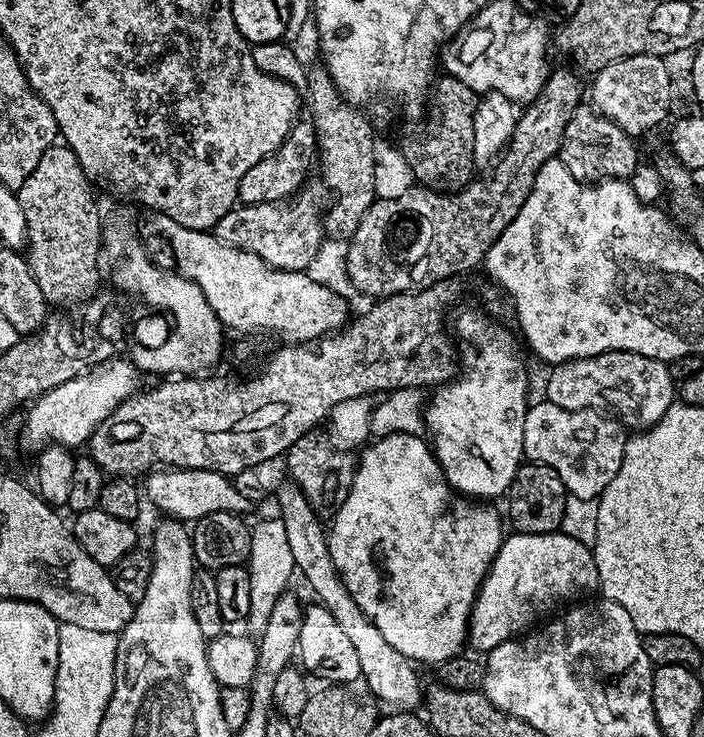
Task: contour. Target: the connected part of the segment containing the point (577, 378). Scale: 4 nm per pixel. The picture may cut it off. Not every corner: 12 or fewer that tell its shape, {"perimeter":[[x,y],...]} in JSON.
{"perimeter":[[603,352],[549,371],[547,403],[632,430],[674,402],[663,360]]}

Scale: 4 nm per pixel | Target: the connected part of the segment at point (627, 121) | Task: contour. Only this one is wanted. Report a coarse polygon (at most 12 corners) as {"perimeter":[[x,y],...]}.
{"perimeter":[[659,56],[595,73],[590,104],[633,138],[672,108]]}

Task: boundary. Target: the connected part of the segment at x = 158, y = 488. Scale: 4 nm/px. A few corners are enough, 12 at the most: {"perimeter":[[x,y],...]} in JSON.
{"perimeter":[[214,470],[153,471],[142,484],[165,517],[244,514],[248,500]]}

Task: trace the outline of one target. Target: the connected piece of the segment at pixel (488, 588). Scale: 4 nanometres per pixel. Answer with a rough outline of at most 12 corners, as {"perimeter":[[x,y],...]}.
{"perimeter":[[511,533],[484,576],[468,644],[488,653],[600,587],[592,549]]}

